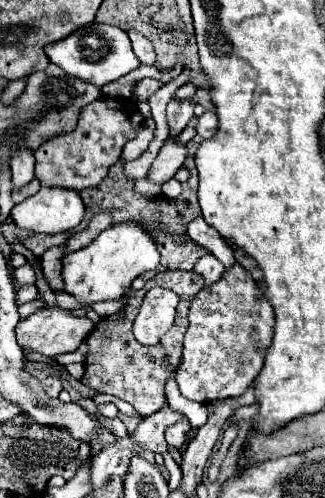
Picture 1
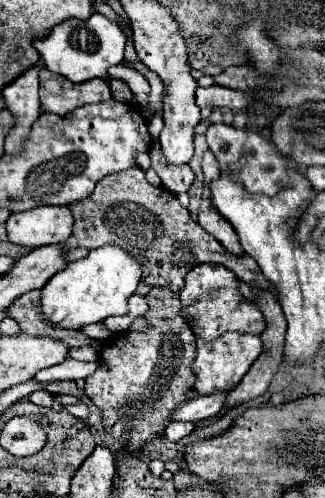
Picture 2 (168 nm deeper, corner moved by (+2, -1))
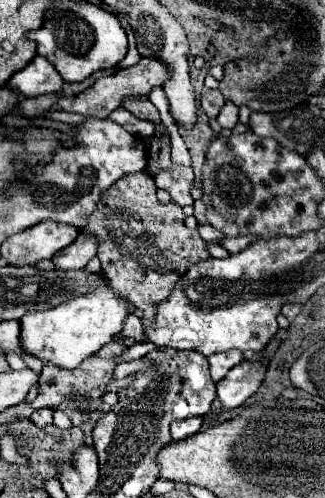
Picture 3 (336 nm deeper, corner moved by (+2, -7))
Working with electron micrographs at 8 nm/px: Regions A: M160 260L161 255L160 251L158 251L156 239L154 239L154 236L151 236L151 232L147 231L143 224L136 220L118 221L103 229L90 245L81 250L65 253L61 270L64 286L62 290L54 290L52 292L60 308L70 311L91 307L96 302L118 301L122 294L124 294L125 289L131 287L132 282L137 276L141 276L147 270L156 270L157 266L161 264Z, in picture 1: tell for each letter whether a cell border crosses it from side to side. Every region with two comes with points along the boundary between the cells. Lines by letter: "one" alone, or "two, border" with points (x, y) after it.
A: two, border (62, 290), (71, 294), (86, 307)

